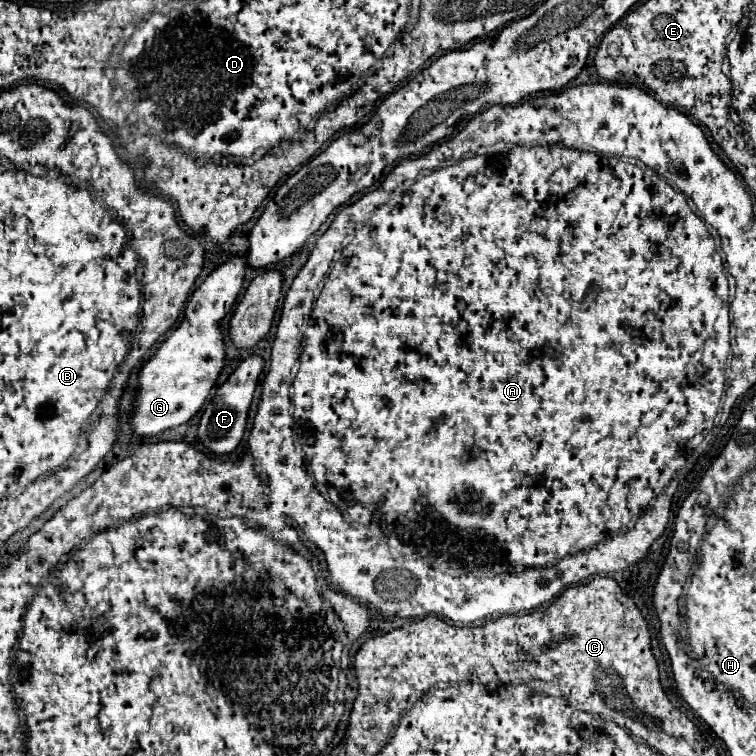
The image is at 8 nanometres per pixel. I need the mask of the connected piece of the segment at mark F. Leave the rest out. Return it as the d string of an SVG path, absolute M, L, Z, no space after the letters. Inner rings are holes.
M250 354L246 360L240 362L240 366L230 374L230 378L216 390L214 398L204 408L202 420L198 424L198 442L208 452L218 454L218 456L226 456L240 444L240 440L244 436L244 430L246 430L248 408L250 408L250 402L252 402L262 366L264 366L262 358L258 354Z

